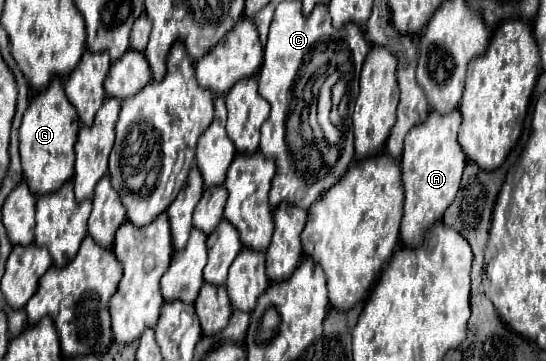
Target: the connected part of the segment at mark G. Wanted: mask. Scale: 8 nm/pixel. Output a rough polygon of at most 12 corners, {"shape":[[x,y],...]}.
{"shape":[[54,78],[22,118],[20,156],[32,194],[74,174],[80,120]]}

